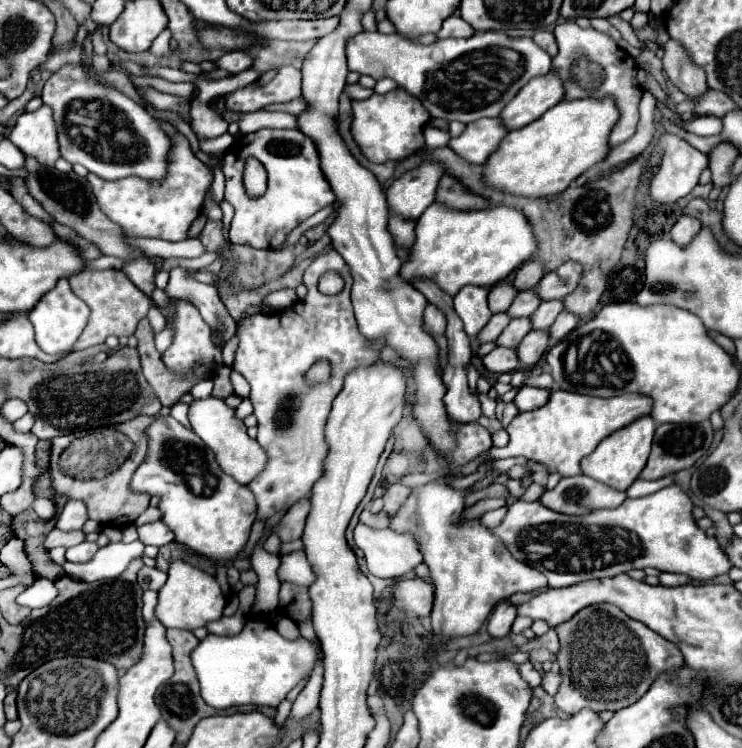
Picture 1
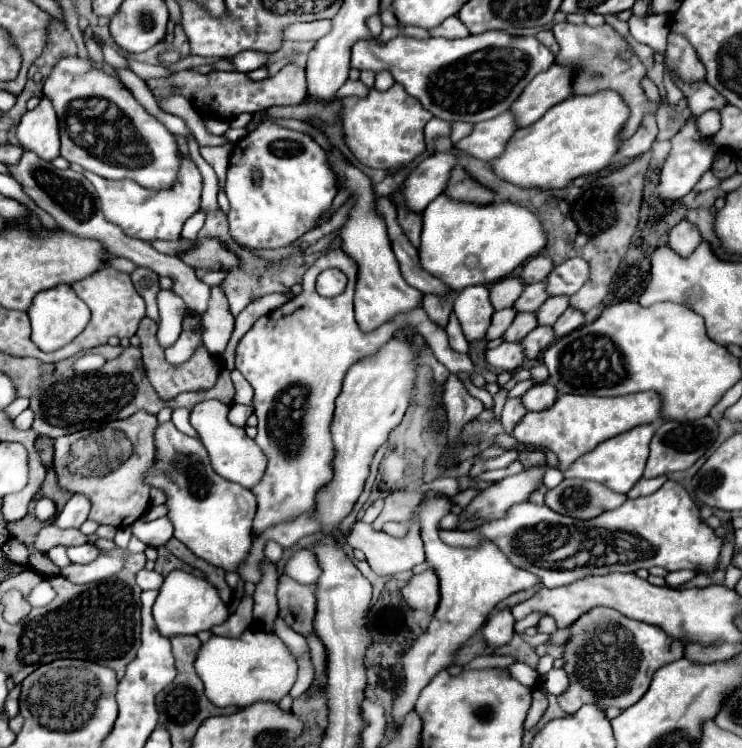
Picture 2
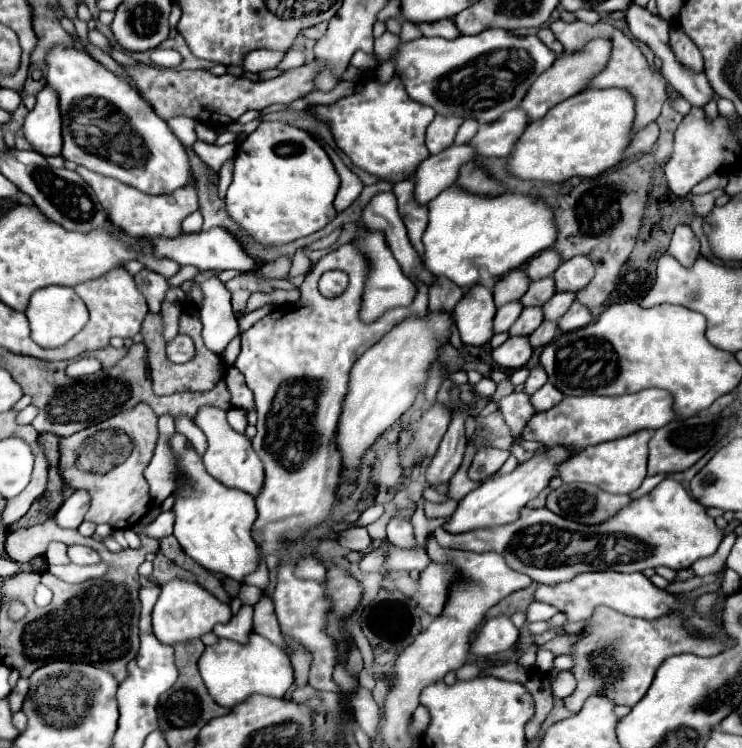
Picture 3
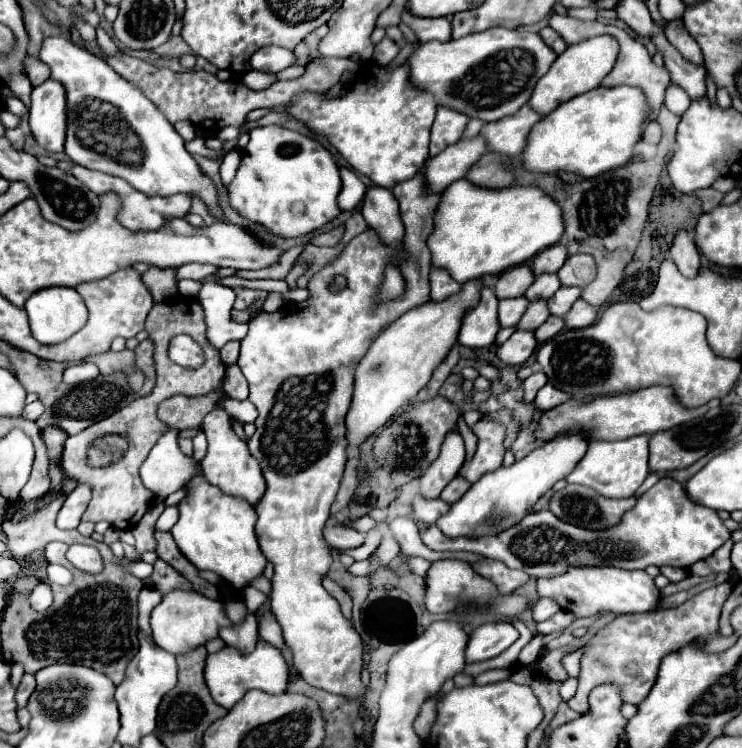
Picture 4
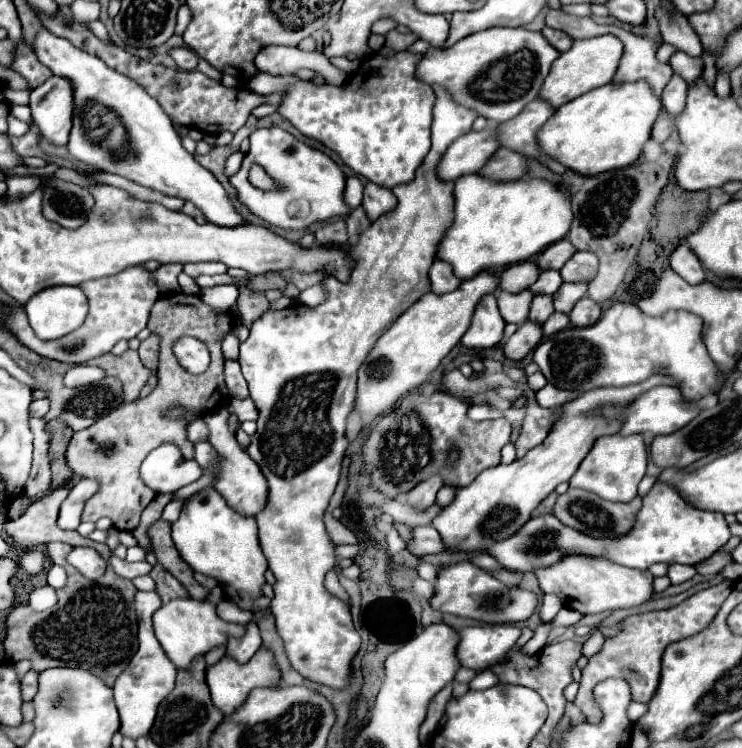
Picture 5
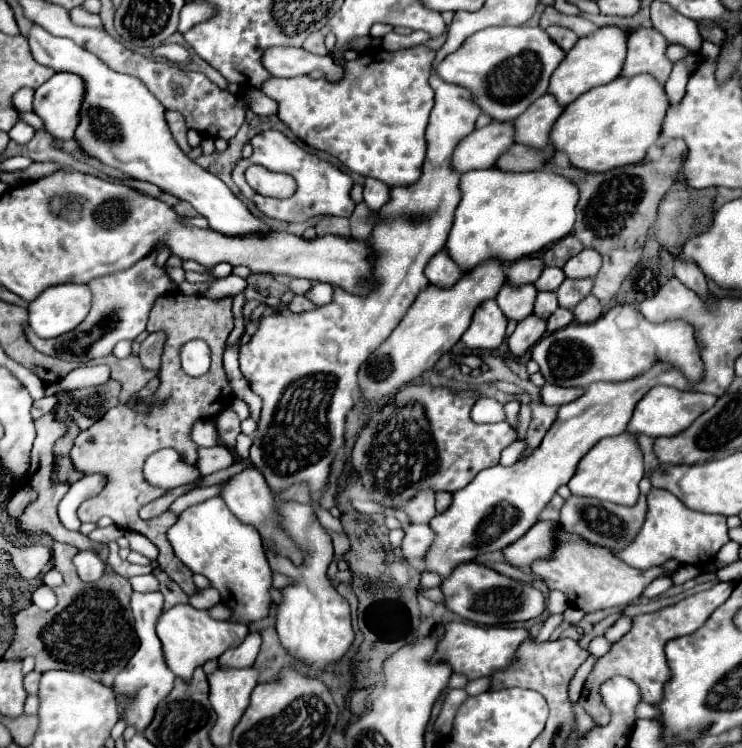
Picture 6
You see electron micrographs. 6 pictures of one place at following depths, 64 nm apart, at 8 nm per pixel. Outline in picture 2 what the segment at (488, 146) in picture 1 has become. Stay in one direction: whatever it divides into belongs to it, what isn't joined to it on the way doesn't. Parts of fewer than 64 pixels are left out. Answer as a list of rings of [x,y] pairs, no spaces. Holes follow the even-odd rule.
[[[504,112],[496,116],[496,120],[486,120],[484,124],[476,124],[472,134],[466,136],[456,144],[458,150],[476,156],[480,160],[494,160],[498,158],[512,134],[518,130],[516,118],[512,112]]]

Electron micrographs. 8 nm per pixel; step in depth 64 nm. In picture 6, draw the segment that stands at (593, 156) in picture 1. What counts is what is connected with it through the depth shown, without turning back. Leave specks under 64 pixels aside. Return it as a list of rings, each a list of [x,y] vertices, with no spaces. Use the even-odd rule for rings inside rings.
[[[650,74],[632,78],[618,76],[606,86],[596,86],[566,106],[564,116],[552,128],[550,146],[568,154],[570,164],[586,172],[608,172],[612,168],[638,164],[648,148],[660,138],[662,120],[670,108],[670,98]]]

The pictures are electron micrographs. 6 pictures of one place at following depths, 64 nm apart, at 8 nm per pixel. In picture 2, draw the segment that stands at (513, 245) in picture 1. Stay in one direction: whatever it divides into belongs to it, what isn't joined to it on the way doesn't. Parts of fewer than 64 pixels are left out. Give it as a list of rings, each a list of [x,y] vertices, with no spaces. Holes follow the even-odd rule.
[[[446,194],[434,198],[424,210],[424,228],[420,244],[420,262],[422,268],[432,272],[436,278],[444,280],[448,288],[462,290],[474,284],[492,284],[504,276],[510,276],[518,266],[528,258],[540,254],[546,248],[546,232],[538,216],[526,206],[510,200],[492,202],[492,204],[470,204],[452,200]]]

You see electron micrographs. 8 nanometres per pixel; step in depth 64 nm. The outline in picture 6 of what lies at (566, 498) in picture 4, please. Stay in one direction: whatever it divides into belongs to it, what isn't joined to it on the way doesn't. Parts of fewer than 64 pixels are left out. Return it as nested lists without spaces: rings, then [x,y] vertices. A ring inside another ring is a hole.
[[[570,496],[566,500],[566,504],[562,506],[560,526],[568,532],[576,532],[576,534],[584,536],[592,544],[600,544],[610,550],[622,550],[634,542],[636,534],[640,532],[640,528],[644,524],[646,512],[648,512],[648,504],[646,504],[644,496],[640,496],[638,504],[632,508],[624,508],[618,504],[600,502],[600,500],[592,500],[592,498],[582,498],[582,496]]]

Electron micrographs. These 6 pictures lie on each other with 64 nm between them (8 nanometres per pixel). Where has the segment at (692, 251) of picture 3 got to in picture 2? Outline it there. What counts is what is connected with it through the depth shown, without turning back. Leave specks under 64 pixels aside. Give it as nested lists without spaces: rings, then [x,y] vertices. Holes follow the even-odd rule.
[[[682,220],[680,224],[676,224],[670,232],[670,242],[668,246],[680,254],[680,256],[690,256],[702,242],[702,236],[698,232],[698,228],[694,224],[690,224],[688,220]]]

